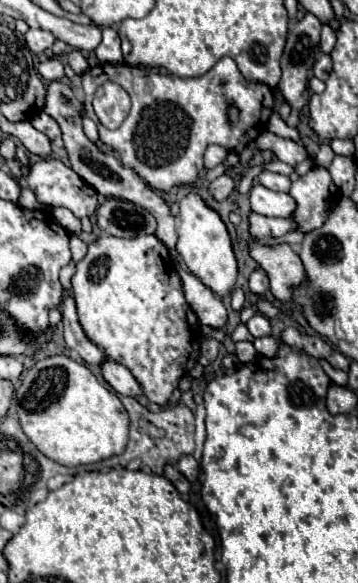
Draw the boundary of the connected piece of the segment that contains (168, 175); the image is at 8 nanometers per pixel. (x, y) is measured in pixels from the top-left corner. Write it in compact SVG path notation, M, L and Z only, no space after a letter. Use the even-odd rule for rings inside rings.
M223 57L205 75L195 79L159 75L127 63L99 63L83 75L83 91L85 115L97 123L101 141L113 147L119 153L121 163L137 171L137 175L141 175L153 191L165 193L169 193L175 185L193 185L197 181L199 173L203 173L203 153L207 145L217 143L231 153L241 153L249 141L267 129L275 103L273 91L267 85L247 81L231 57ZM105 81L121 85L133 101L129 117L115 131L103 127L91 107L95 89ZM231 103L239 107L239 121L235 125L227 119L227 107Z

